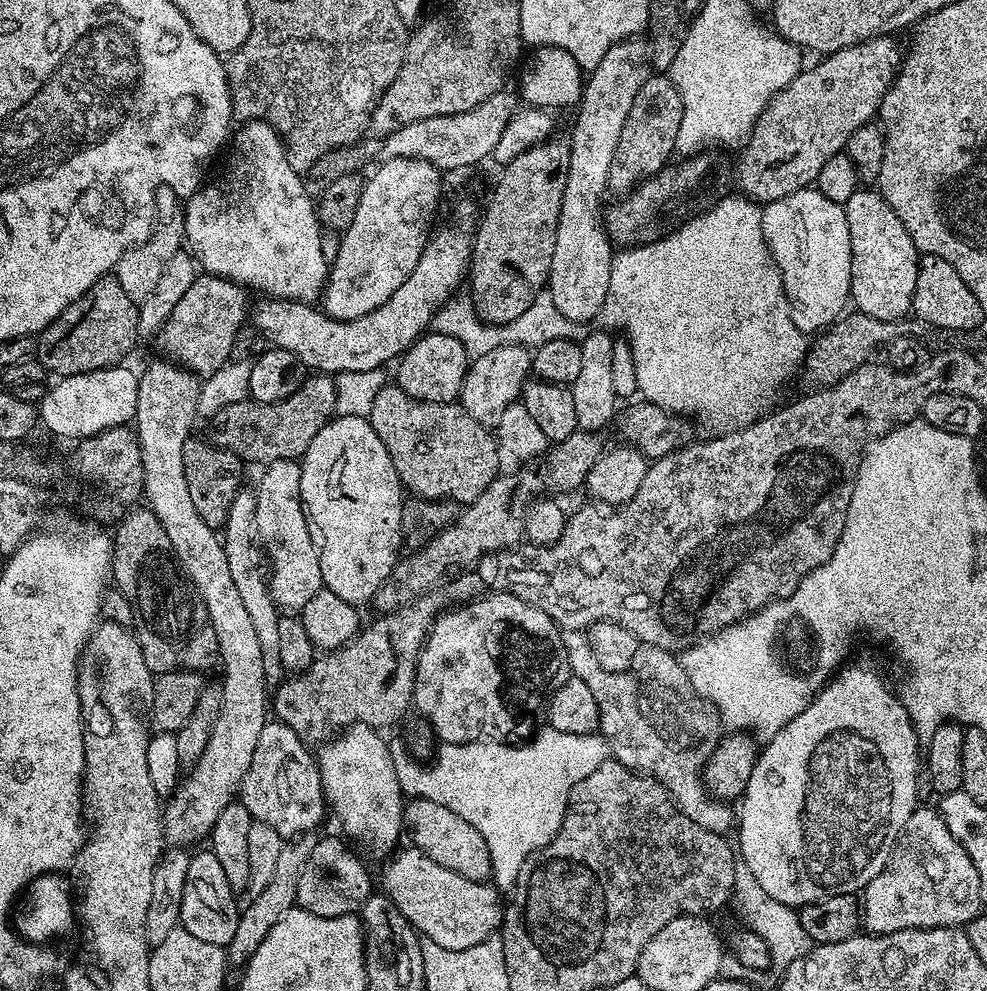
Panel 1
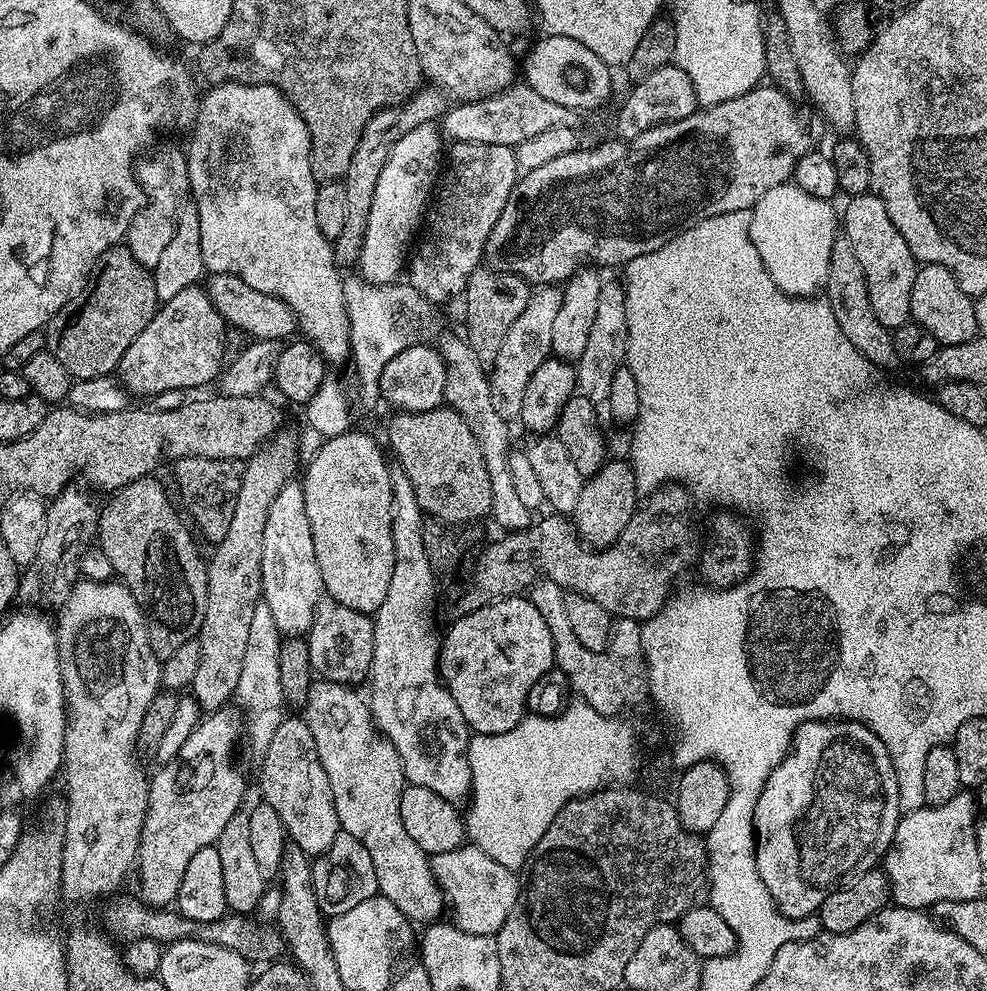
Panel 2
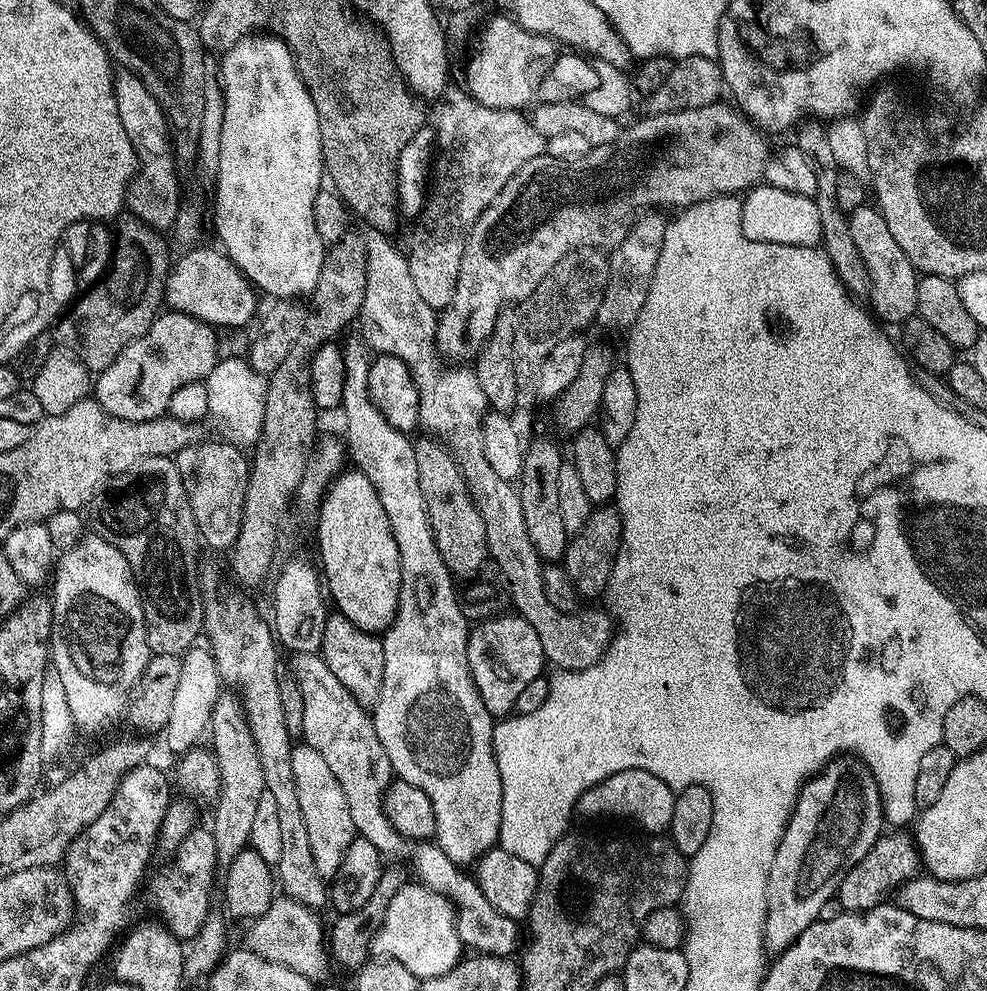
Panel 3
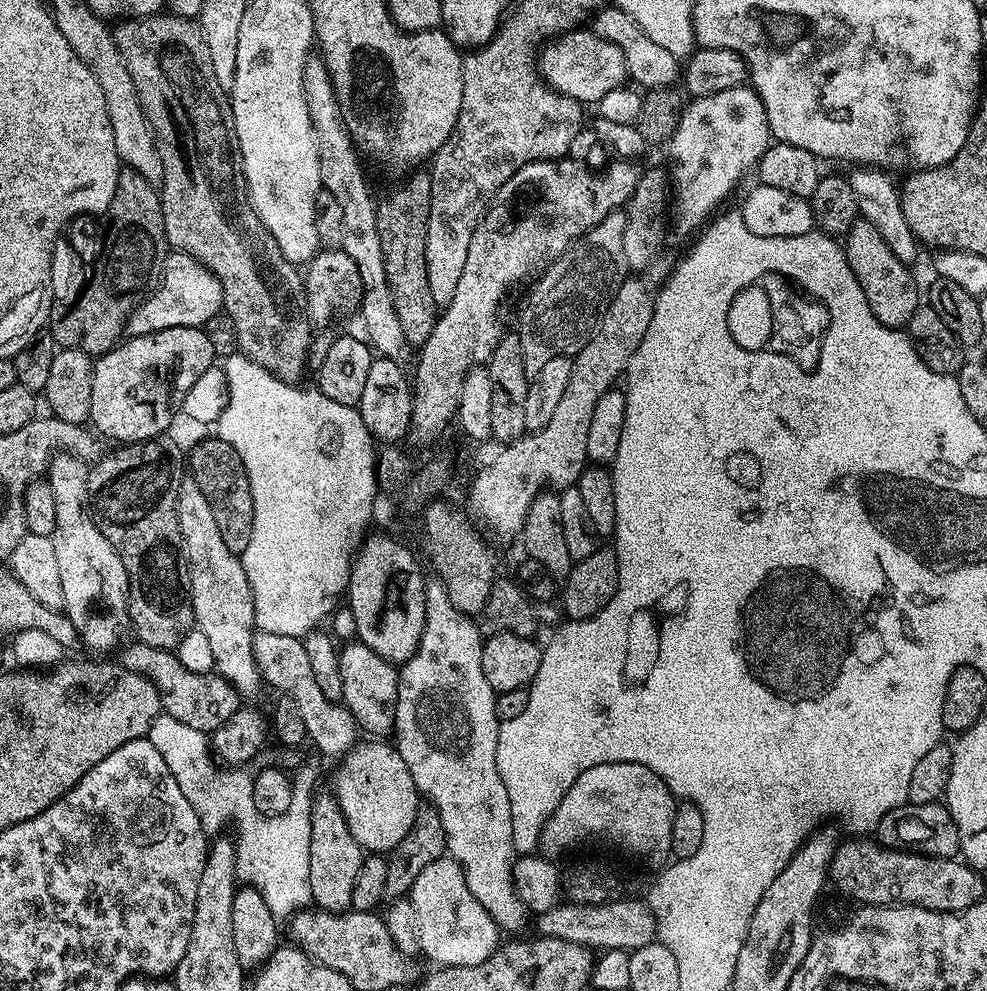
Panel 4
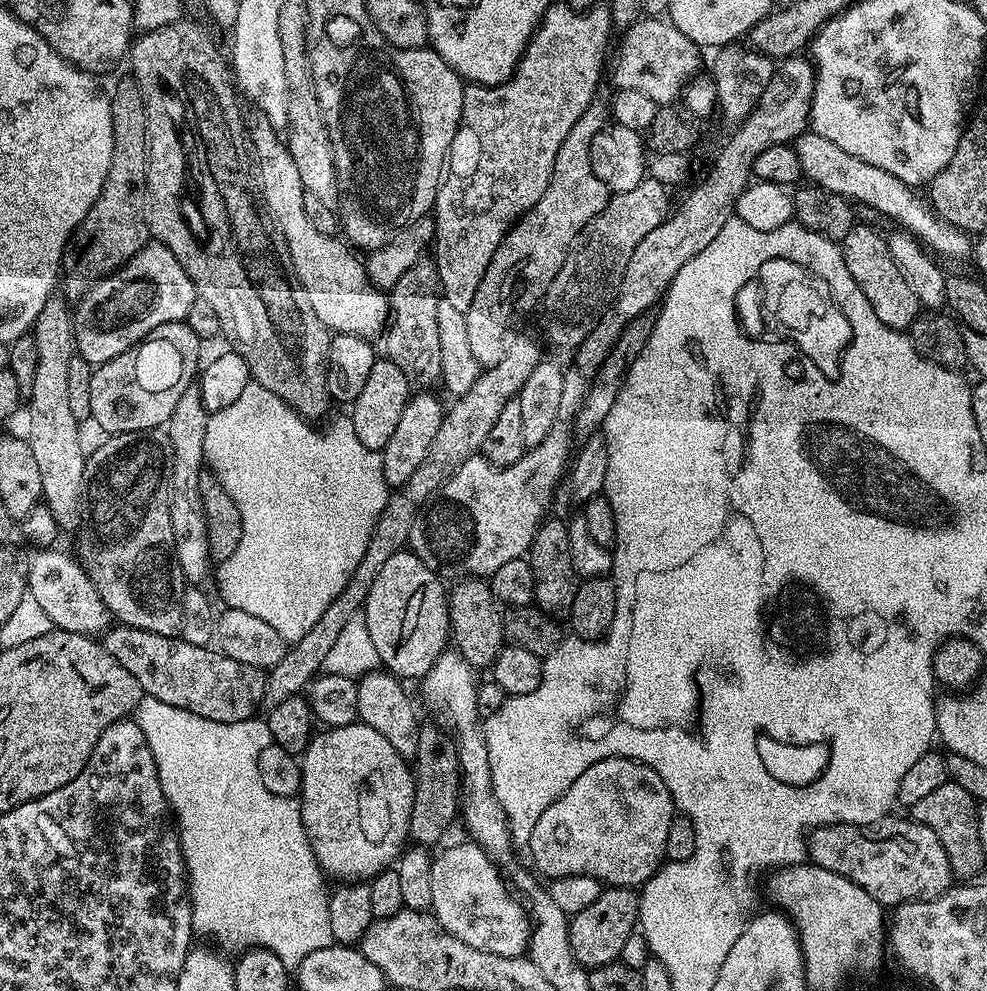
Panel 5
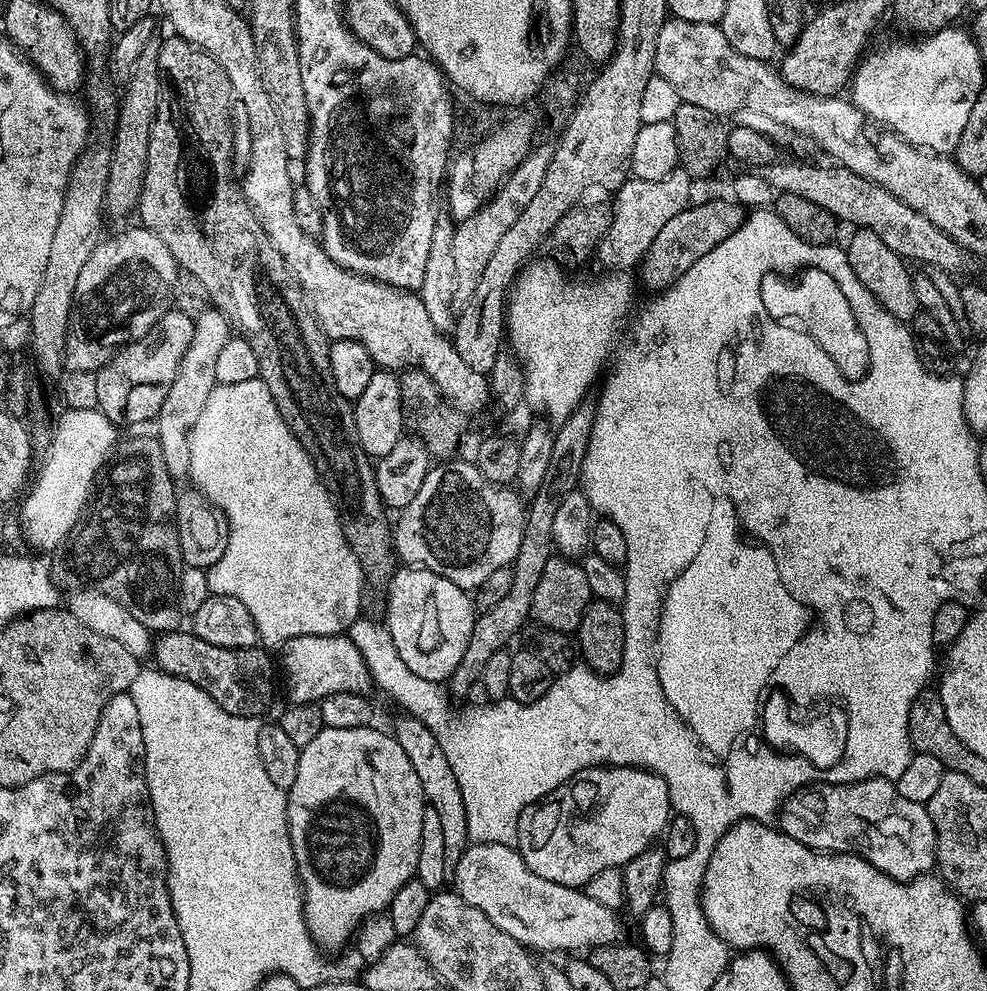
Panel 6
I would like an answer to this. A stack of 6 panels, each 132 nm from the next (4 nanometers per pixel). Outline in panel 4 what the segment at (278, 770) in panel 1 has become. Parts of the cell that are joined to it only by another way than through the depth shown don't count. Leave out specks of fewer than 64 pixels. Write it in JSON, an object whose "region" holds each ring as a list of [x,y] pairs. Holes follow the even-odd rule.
{"region":[[[317,795],[312,801],[312,833],[310,834],[310,894],[312,904],[321,912],[347,912],[352,906],[352,895],[358,878],[358,870],[362,870],[362,862],[366,853],[360,843],[350,834],[350,826],[336,805],[335,795]]]}

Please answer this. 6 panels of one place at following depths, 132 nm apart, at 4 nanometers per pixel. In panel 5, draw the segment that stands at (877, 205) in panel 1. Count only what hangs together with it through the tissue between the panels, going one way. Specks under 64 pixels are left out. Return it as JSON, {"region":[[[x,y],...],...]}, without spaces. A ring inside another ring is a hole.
{"region":[[[853,223],[850,234],[839,241],[842,254],[846,258],[846,270],[850,270],[850,278],[858,282],[858,290],[866,294],[866,302],[876,319],[884,323],[884,327],[893,330],[911,329],[916,317],[921,315],[922,307],[910,287],[906,286],[906,278],[894,264],[890,256],[887,239],[881,237],[868,224]]]}

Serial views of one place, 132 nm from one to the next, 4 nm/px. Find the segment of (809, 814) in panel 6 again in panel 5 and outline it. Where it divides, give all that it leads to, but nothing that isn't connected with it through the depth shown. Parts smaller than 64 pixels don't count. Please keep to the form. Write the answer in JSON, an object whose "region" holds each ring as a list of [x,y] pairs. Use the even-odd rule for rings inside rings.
{"region":[[[889,814],[885,816],[884,819],[873,824],[823,824],[820,828],[814,828],[809,831],[806,837],[806,843],[808,845],[807,859],[811,861],[811,863],[822,866],[826,870],[834,870],[834,874],[842,874],[846,878],[850,878],[858,886],[862,886],[866,890],[866,894],[870,894],[870,898],[874,898],[878,903],[885,906],[911,904],[914,900],[933,900],[948,891],[954,884],[952,867],[950,866],[948,855],[942,846],[942,842],[938,842],[938,834],[934,834],[934,830],[930,830],[930,826],[920,824],[911,818],[899,820],[896,814]]]}

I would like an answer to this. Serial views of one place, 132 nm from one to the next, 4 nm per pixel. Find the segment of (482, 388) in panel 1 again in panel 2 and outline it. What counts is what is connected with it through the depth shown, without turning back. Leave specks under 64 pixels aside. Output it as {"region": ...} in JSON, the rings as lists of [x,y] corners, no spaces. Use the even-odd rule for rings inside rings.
{"region":[[[537,287],[526,302],[526,310],[522,310],[522,314],[518,314],[518,319],[514,321],[514,326],[510,326],[510,331],[502,341],[502,350],[498,350],[496,360],[490,365],[494,410],[498,410],[504,420],[512,422],[519,417],[526,385],[530,383],[534,370],[538,370],[538,366],[542,366],[542,362],[552,356],[554,318],[563,301],[564,293],[559,287]]]}

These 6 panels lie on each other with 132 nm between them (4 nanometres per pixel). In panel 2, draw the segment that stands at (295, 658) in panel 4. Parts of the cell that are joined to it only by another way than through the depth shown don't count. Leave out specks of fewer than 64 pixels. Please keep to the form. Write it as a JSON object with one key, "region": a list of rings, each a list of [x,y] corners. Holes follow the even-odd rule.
{"region":[[[313,679],[302,716],[310,726],[310,734],[314,734],[322,770],[330,778],[341,829],[366,846],[374,862],[379,895],[390,898],[409,921],[421,920],[421,925],[427,926],[441,919],[440,911],[446,908],[445,895],[432,872],[428,853],[406,834],[402,824],[399,800],[406,781],[398,750],[378,734],[369,701],[356,692],[359,691],[347,684]]]}

